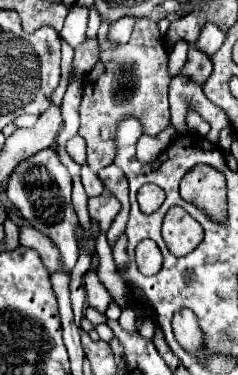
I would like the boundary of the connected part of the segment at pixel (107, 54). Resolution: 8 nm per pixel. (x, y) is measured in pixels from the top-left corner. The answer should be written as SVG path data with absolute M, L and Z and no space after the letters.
M139 18L131 40L127 44L111 44L109 38L109 26L103 20L99 34L97 34L97 42L99 42L99 60L93 66L93 70L89 74L83 76L83 98L79 104L79 118L81 118L81 126L79 126L79 136L85 138L87 142L87 162L91 168L105 168L109 164L113 164L115 160L115 126L119 124L119 120L123 120L123 116L135 116L141 124L143 124L143 134L149 136L157 136L163 128L167 128L169 124L169 102L167 102L167 88L169 88L169 74L167 74L167 52L165 52L165 44L163 44L163 36L159 34L157 22L151 18Z

